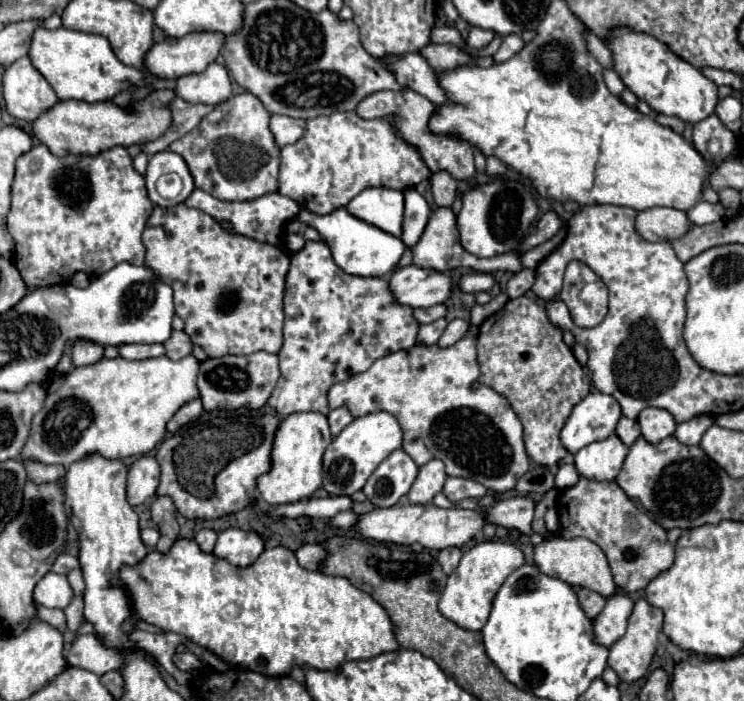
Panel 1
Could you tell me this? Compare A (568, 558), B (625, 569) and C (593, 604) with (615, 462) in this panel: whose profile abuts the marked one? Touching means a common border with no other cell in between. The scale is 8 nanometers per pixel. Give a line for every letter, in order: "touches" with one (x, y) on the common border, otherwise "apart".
A: apart
B: touches (596, 479)
C: apart

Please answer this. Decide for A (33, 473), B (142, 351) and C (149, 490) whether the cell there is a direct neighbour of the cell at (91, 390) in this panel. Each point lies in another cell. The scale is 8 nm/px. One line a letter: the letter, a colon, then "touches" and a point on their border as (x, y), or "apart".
A: touches (44, 462)
B: touches (140, 359)
C: touches (143, 454)

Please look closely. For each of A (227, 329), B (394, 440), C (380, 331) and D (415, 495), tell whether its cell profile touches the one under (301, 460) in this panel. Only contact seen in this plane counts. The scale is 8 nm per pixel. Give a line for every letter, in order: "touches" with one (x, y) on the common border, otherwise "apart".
A: apart
B: touches (321, 462)
C: touches (305, 411)
D: apart

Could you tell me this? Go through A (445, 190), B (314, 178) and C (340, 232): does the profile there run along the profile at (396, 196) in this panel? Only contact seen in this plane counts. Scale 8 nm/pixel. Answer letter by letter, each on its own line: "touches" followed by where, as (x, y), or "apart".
A: apart
B: touches (373, 186)
C: touches (370, 224)

